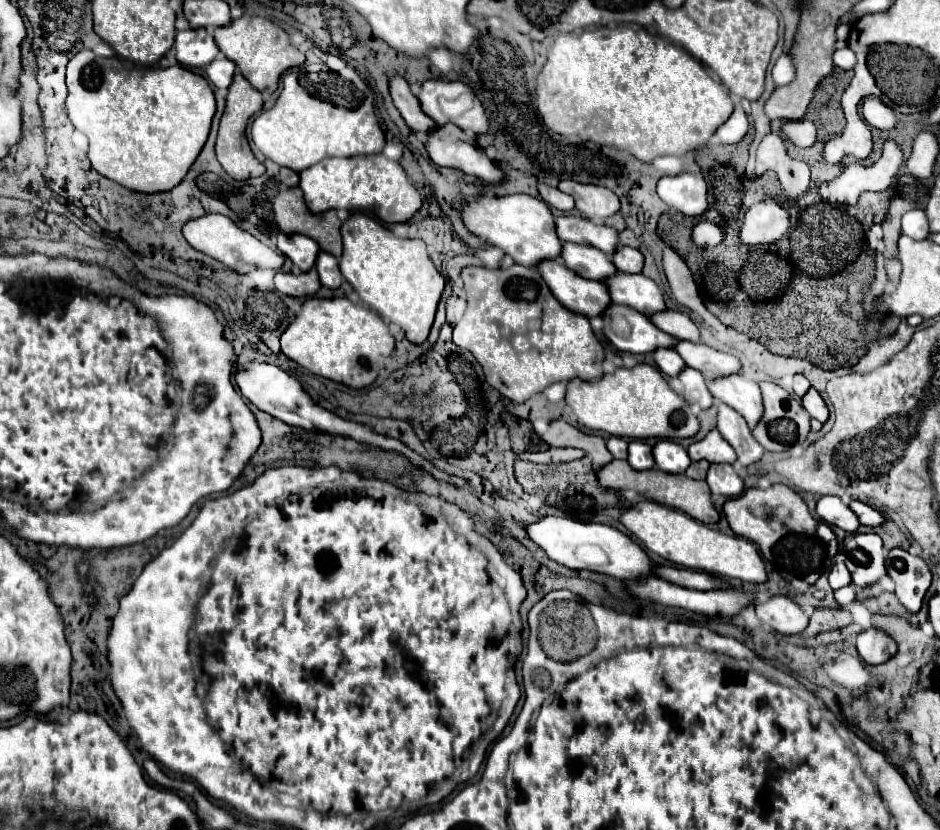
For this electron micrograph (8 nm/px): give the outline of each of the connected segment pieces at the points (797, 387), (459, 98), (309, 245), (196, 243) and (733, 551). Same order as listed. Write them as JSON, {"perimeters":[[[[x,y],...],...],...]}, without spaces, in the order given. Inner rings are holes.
{"perimeters":[[[[795,374],[793,376],[793,390],[795,390],[795,394],[801,398],[801,396],[805,396],[805,392],[811,388],[811,384],[809,384],[809,380],[803,376],[803,374]]],[[[427,80],[421,84],[421,92],[419,92],[419,102],[425,114],[429,114],[429,118],[443,126],[447,122],[457,124],[461,130],[465,130],[465,134],[475,140],[475,136],[485,134],[489,130],[489,122],[485,116],[485,110],[479,102],[479,98],[473,94],[473,90],[463,84],[463,82],[443,82],[443,80]]],[[[279,234],[277,248],[283,252],[283,256],[291,258],[295,266],[299,266],[303,272],[313,268],[315,258],[319,254],[317,242],[303,234]]],[[[205,214],[201,218],[189,220],[183,226],[183,236],[185,240],[199,252],[223,262],[227,268],[245,274],[253,268],[273,268],[279,270],[283,266],[283,256],[273,252],[269,246],[265,246],[263,242],[259,242],[255,236],[251,236],[249,232],[241,230],[231,218],[223,216],[223,214]]],[[[645,500],[629,508],[621,516],[621,522],[631,534],[635,534],[645,544],[647,550],[651,550],[653,554],[673,564],[699,570],[699,572],[709,572],[721,578],[737,578],[743,582],[765,582],[767,580],[765,564],[759,556],[757,546],[751,540],[745,540],[739,536],[727,536],[719,530],[711,530],[705,524],[669,506]]]]}

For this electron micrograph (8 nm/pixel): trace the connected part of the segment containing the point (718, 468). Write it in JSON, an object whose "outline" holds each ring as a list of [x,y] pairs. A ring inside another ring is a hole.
{"outline":[[[711,464],[707,484],[713,494],[723,494],[729,498],[735,498],[743,492],[743,478],[733,470],[731,464]]]}

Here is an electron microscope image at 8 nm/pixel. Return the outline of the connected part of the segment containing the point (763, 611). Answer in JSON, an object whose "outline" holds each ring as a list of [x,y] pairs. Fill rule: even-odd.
{"outline":[[[771,596],[769,600],[759,602],[755,612],[765,626],[781,634],[801,634],[809,624],[803,610],[785,596]]]}

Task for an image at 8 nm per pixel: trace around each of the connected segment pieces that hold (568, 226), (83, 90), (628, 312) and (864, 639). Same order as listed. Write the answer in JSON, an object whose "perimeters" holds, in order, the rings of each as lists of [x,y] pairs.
{"perimeters":[[[[577,216],[557,218],[557,234],[565,242],[589,244],[605,254],[613,254],[617,248],[617,232],[609,226],[593,224],[587,218],[577,218]]],[[[91,50],[77,52],[67,64],[67,114],[77,130],[89,138],[87,158],[105,178],[137,192],[165,192],[175,188],[199,156],[211,130],[215,96],[209,82],[183,68],[127,68],[121,58],[99,58]]],[[[611,302],[601,318],[605,322],[603,334],[621,352],[645,354],[655,348],[671,348],[675,344],[675,340],[669,334],[663,334],[663,330],[659,330],[645,314],[639,314],[627,306]]],[[[869,628],[857,636],[857,652],[863,662],[877,666],[887,662],[897,652],[897,644],[883,630]]]]}

